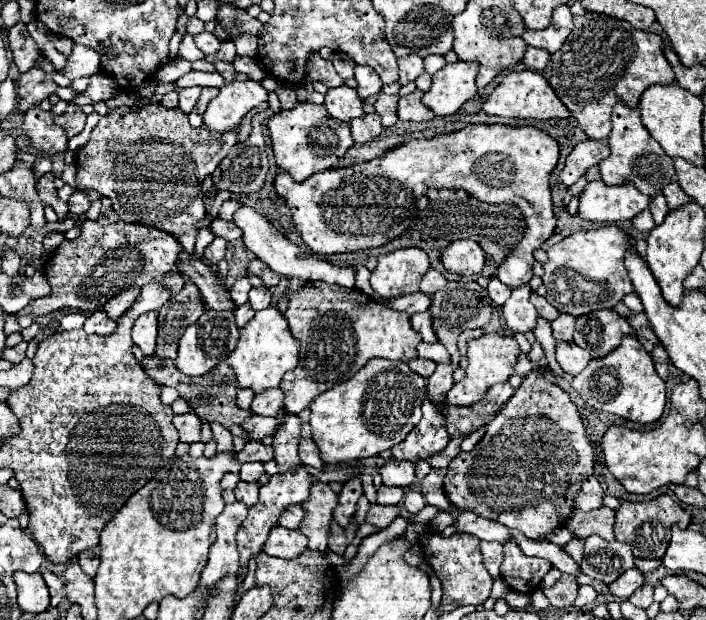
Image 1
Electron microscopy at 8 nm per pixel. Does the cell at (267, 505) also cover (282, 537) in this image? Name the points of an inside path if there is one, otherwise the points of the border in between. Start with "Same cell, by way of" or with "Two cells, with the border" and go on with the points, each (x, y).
Two cells, with the border (263, 551), (264, 544), (268, 539), (271, 529), (279, 525)

